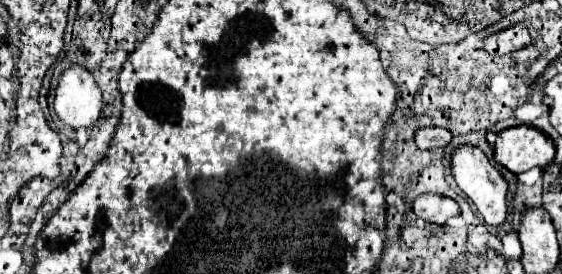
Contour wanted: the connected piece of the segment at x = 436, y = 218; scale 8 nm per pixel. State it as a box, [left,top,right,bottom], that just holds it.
[413,194,461,224]

